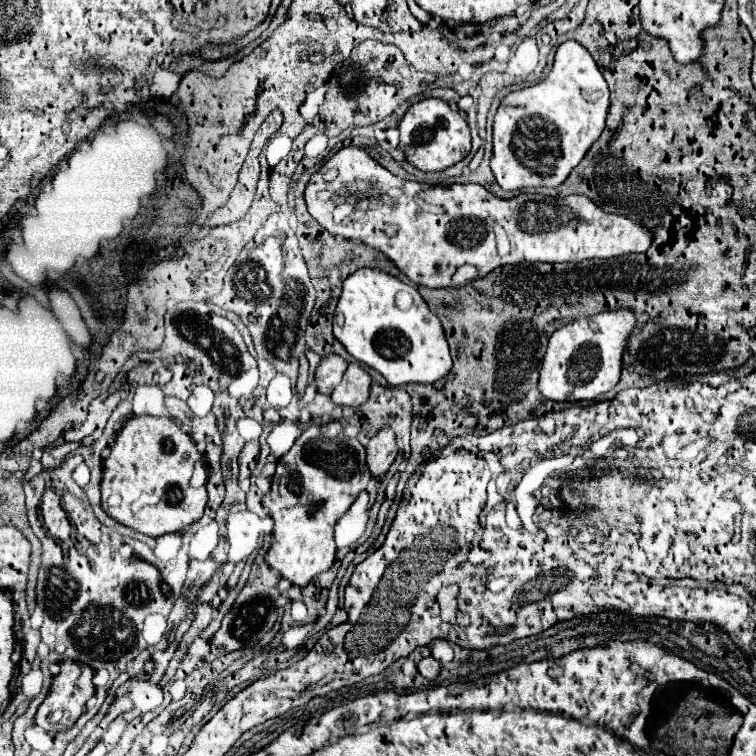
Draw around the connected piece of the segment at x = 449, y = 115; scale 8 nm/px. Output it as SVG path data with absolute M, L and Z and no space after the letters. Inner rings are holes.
M425 98L415 102L399 122L399 148L405 158L423 172L445 170L457 162L461 162L471 152L471 132L467 122L459 116L459 112L451 110L447 102L437 98Z

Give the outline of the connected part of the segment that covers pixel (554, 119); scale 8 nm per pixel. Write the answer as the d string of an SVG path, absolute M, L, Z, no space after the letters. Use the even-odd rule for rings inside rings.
M569 40L557 48L549 76L501 100L493 122L491 170L503 190L557 188L583 160L605 128L609 90L595 60L581 44Z

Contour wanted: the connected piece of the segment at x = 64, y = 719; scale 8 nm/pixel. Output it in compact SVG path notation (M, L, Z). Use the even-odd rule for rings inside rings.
M63 660L61 662L61 672L53 678L51 690L49 690L47 698L43 700L43 704L39 706L37 714L35 714L35 724L39 724L51 736L55 736L57 732L71 730L75 726L75 722L79 720L79 716L83 714L85 702L93 694L95 694L93 670L87 664L79 664L79 662L73 662L73 660Z

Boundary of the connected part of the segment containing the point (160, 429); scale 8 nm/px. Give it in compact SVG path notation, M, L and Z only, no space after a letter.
M133 416L123 430L117 434L115 444L111 446L111 454L103 462L103 482L101 482L101 506L103 510L117 520L119 524L133 528L141 534L159 538L163 534L181 532L185 526L197 522L203 516L207 506L207 490L193 488L191 476L197 462L203 460L203 454L197 450L195 442L185 434L175 420L171 418L151 418L151 416Z

